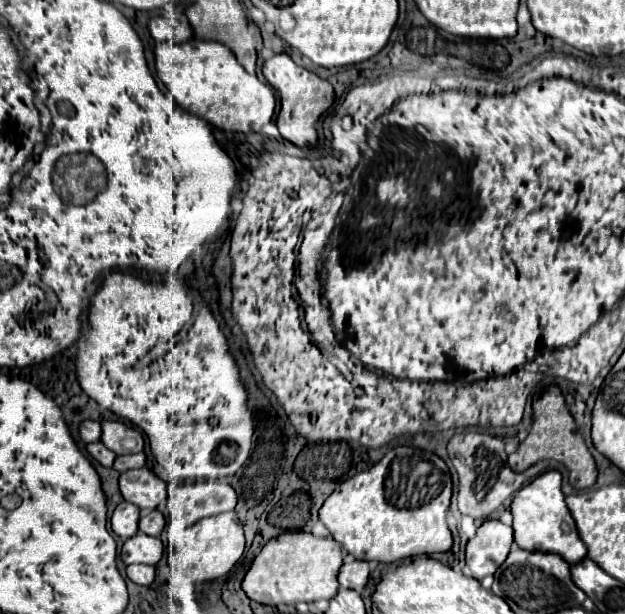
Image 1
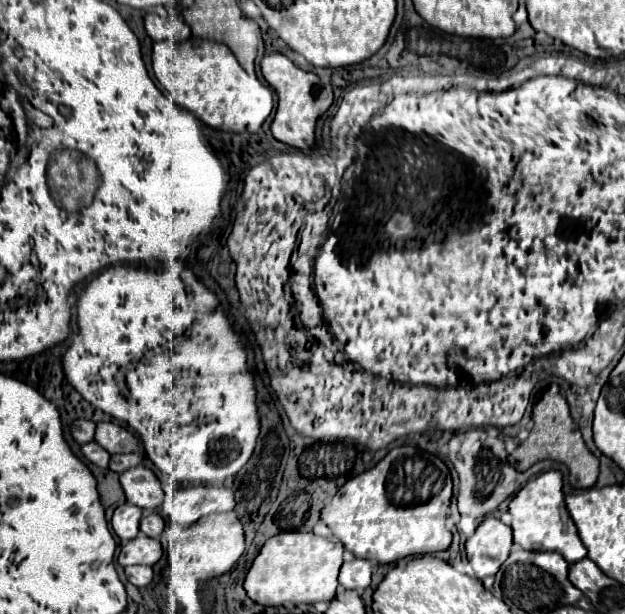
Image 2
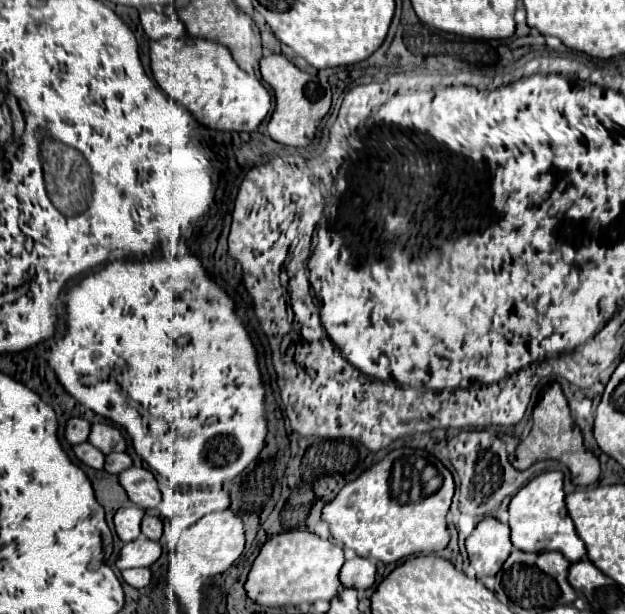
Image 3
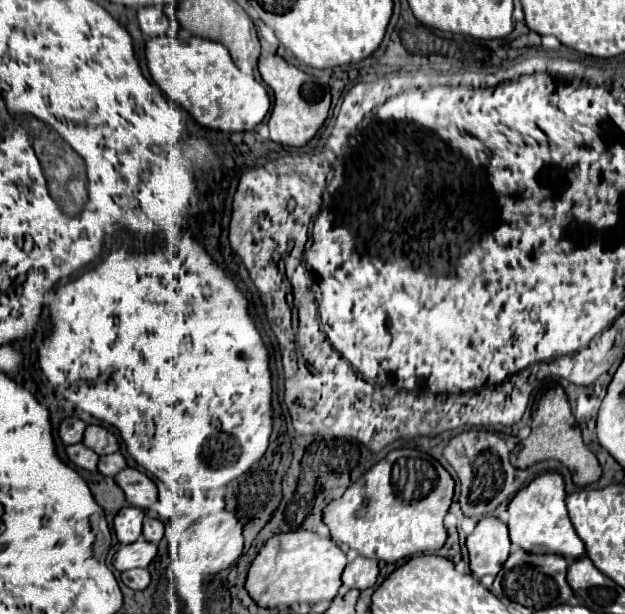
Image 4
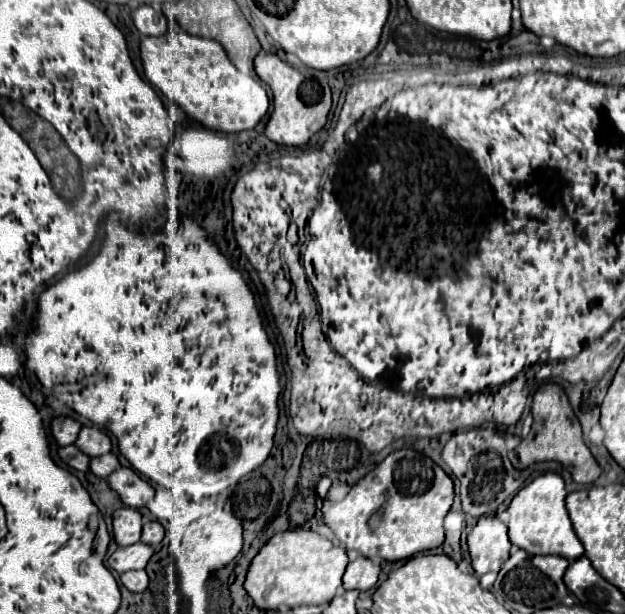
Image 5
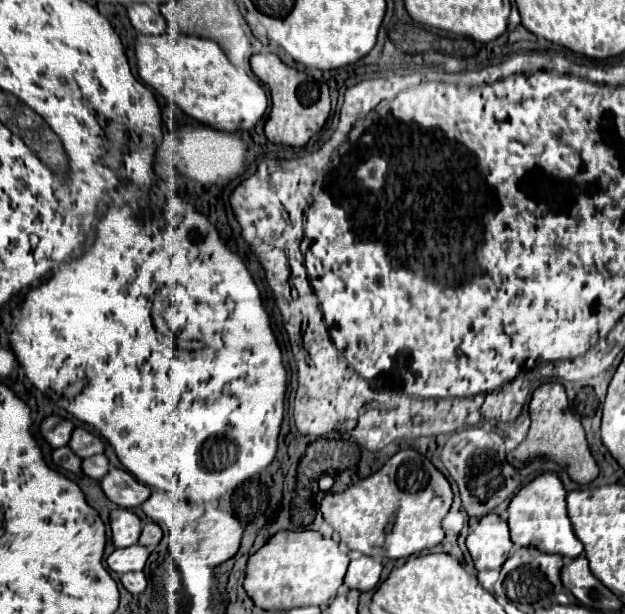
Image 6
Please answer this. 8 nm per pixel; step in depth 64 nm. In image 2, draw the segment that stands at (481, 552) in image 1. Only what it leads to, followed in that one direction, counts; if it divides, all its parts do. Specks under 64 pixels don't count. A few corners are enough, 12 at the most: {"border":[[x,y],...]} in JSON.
{"border":[[486,518],[466,542],[476,578],[494,576],[512,548],[512,528]]}

